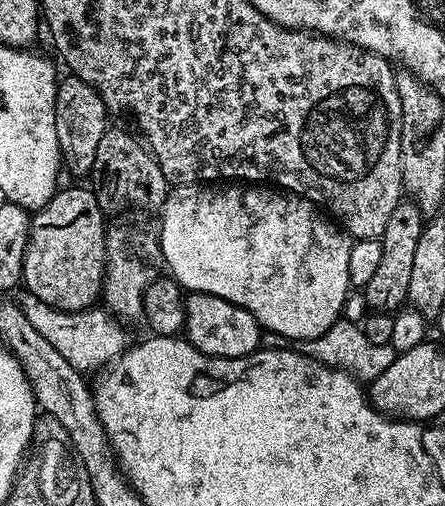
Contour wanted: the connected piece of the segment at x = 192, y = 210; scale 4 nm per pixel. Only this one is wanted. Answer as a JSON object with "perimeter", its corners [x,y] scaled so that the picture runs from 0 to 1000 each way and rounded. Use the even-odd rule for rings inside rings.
{"perimeter":[[[445,362],[404,368],[369,405],[357,500],[409,573],[510,591],[564,615],[589,652],[652,666],[658,678],[726,662],[769,625],[775,589],[789,577],[780,536],[789,468],[733,433],[724,415],[688,389],[578,362],[506,362],[494,370]]]}

